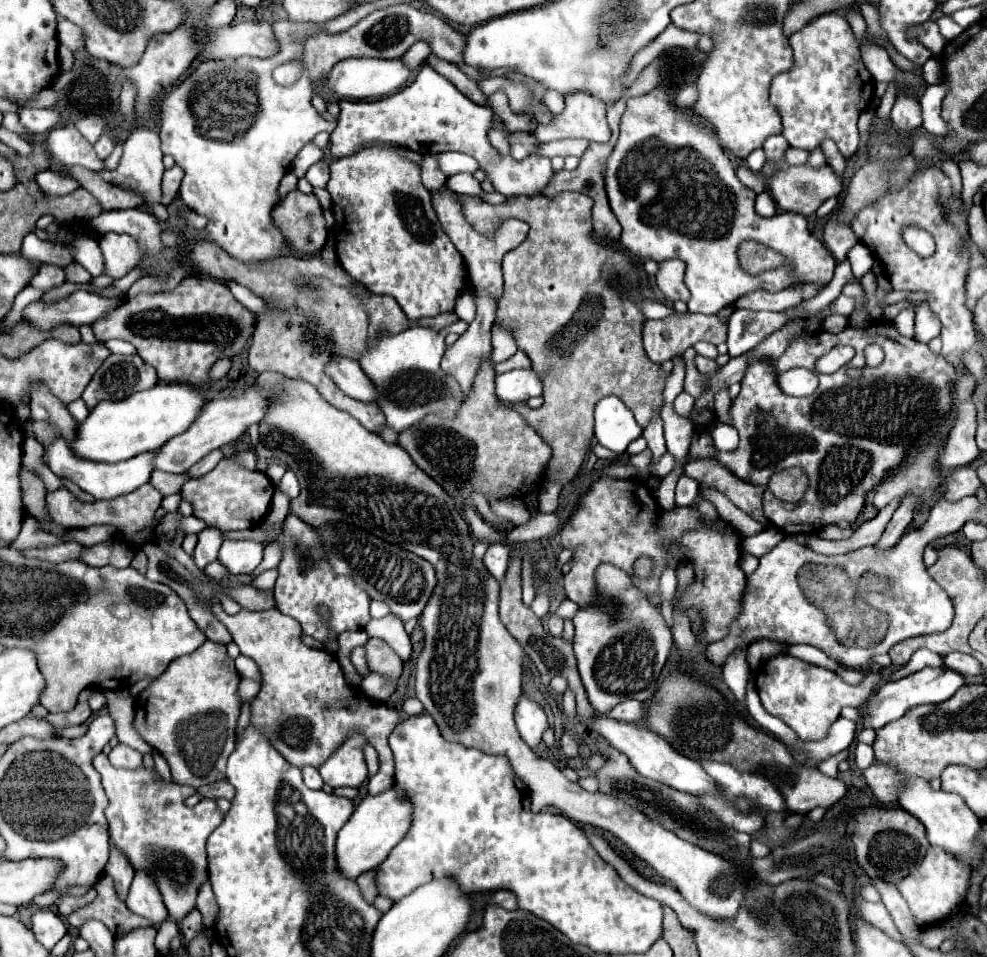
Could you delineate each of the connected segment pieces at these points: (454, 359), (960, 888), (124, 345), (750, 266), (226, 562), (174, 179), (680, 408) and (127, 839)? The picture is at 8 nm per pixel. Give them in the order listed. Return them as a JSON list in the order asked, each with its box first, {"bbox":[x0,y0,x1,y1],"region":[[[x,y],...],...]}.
[{"bbox":[442,292,496,396],"region":[[[474,292],[474,298],[476,298],[476,304],[478,304],[476,318],[470,322],[468,330],[446,350],[446,354],[442,358],[442,370],[444,370],[444,374],[456,378],[456,382],[460,384],[460,390],[462,390],[464,396],[472,390],[474,378],[476,378],[482,362],[490,360],[490,354],[492,354],[490,328],[492,328],[492,322],[496,318],[496,308],[492,308],[492,300],[488,300],[488,296],[480,296],[480,292]]]},{"bbox":[898,848,970,926],"region":[[[930,848],[924,862],[898,884],[898,890],[906,898],[916,918],[916,924],[924,926],[944,920],[948,912],[952,912],[952,908],[964,900],[968,890],[968,878],[970,872],[968,868],[964,868],[964,864],[956,864],[956,860],[952,860],[948,852],[940,852],[940,848]]]},{"bbox":[104,340,136,354],"region":[[[108,340],[104,342],[104,346],[108,346],[108,350],[114,354],[134,354],[136,352],[136,348],[126,340]]]},{"bbox":[738,240,790,276],"region":[[[744,240],[740,244],[738,260],[740,260],[740,266],[752,276],[758,276],[758,274],[772,270],[772,268],[790,266],[790,260],[786,260],[780,252],[768,248],[760,242],[754,242],[754,240]]]},{"bbox":[218,540,264,574],"region":[[[224,540],[218,560],[230,574],[250,574],[262,562],[264,544],[254,540]]]},{"bbox":[160,166,184,206],"region":[[[172,166],[170,170],[164,172],[164,176],[162,176],[162,200],[160,200],[160,204],[168,206],[176,198],[176,192],[180,188],[182,176],[184,176],[184,172],[182,172],[180,166]]]},{"bbox":[674,392,694,416],"region":[[[680,392],[674,400],[674,410],[678,416],[690,416],[694,410],[694,398],[686,392]]]},{"bbox":[94,754,224,922],"region":[[[106,754],[94,758],[94,768],[100,772],[110,800],[106,818],[112,844],[126,854],[134,870],[148,872],[154,878],[170,920],[182,922],[196,908],[198,890],[208,880],[204,844],[210,832],[220,826],[224,814],[212,798],[204,798],[194,808],[188,808],[184,800],[190,796],[190,788],[164,780],[156,770],[144,766],[136,770],[114,768]]]}]

